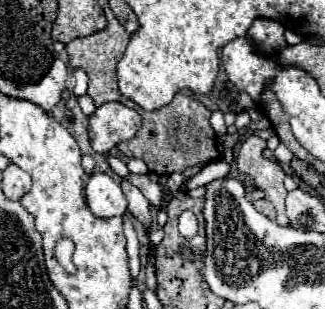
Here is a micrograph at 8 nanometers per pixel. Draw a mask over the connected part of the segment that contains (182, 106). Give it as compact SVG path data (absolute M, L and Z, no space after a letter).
M176 93L172 103L158 111L148 113L140 107L136 111L142 117L142 129L130 141L120 143L120 151L128 159L132 157L142 159L152 173L156 175L170 175L176 171L180 173L186 167L192 167L196 163L208 163L220 157L216 149L216 135L210 125L212 111L204 107L198 99L186 93Z

